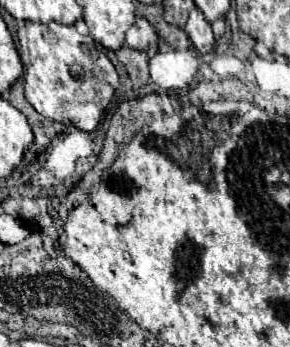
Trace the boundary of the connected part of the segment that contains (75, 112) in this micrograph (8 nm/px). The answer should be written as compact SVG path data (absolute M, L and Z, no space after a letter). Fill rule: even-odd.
M16 21L18 54L26 70L26 100L44 118L64 126L72 124L84 132L94 132L114 94L112 84L118 82L118 74L108 56L96 48L90 36L80 36L74 26Z

